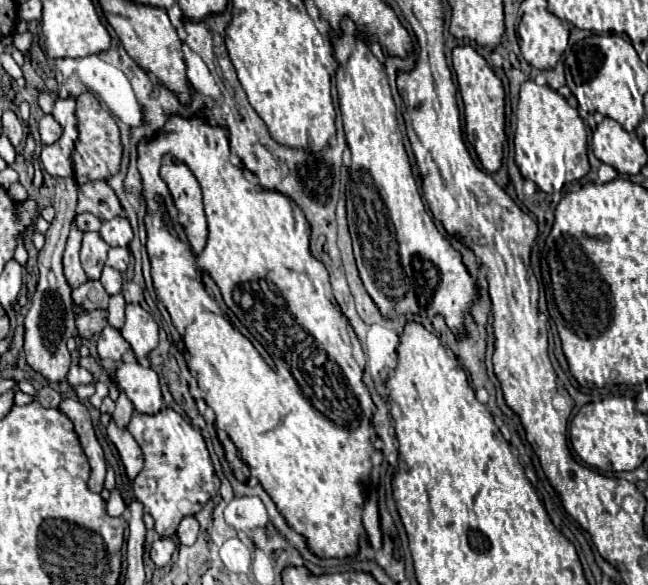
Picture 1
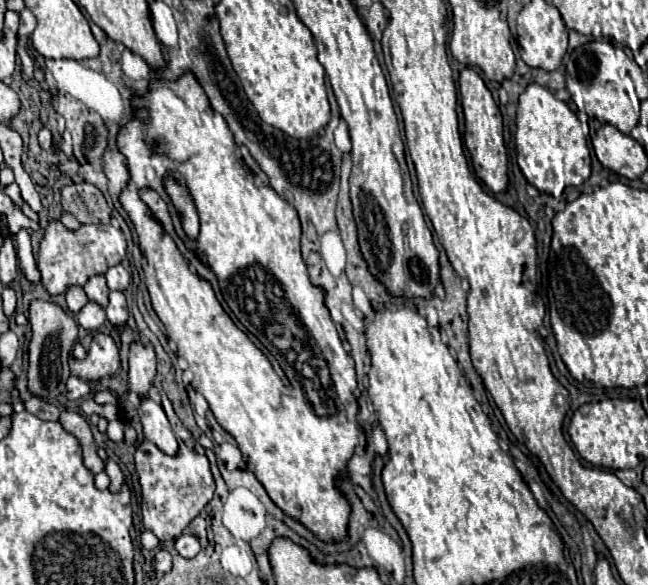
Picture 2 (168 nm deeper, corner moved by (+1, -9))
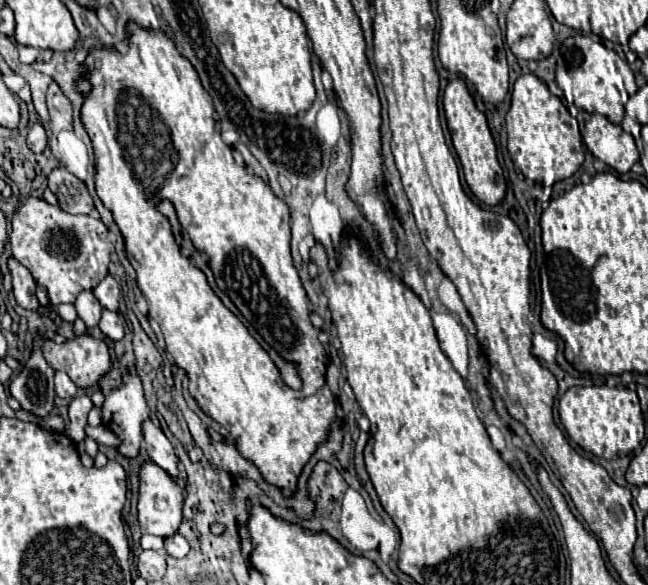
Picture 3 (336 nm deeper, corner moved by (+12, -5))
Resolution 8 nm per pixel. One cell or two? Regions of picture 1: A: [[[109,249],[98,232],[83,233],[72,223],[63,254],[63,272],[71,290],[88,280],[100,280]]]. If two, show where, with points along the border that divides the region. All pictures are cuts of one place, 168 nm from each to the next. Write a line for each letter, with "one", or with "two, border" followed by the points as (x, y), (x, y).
A: two, border (83, 233), (80, 243), (79, 261), (88, 279)

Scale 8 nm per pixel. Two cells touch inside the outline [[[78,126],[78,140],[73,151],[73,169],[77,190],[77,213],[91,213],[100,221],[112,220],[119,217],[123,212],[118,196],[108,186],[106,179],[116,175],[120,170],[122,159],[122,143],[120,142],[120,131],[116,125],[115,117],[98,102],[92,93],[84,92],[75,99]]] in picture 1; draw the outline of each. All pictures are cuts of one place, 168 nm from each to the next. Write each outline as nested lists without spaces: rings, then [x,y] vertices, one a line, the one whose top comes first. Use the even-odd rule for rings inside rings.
[[[84,92],[75,99],[78,126],[78,140],[73,151],[73,169],[77,185],[83,185],[88,181],[106,180],[111,175],[116,175],[120,170],[122,159],[122,143],[120,131],[116,125],[115,117],[98,102],[92,93]]]
[[[105,180],[88,181],[77,185],[77,213],[91,213],[100,221],[112,220],[123,212],[118,196]]]

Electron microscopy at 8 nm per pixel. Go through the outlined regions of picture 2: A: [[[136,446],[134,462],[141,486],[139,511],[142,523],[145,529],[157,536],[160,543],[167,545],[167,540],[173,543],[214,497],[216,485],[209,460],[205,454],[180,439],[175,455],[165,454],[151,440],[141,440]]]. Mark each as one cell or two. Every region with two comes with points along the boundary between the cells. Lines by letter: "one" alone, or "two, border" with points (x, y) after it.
A: one

